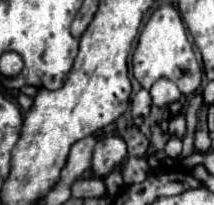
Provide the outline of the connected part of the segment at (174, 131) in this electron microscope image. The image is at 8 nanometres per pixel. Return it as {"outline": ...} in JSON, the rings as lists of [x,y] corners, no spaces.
{"outline":[[[180,112],[170,120],[170,134],[176,138],[184,138],[186,134],[186,116]]]}

